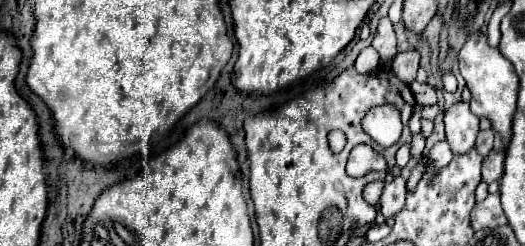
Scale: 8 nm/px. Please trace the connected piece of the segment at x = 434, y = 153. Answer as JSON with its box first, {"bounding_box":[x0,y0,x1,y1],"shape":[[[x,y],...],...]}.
{"bounding_box":[428,140,454,168],"shape":[[[444,140],[444,142],[438,142],[438,144],[430,150],[428,162],[434,162],[438,168],[444,168],[444,166],[448,166],[448,164],[450,164],[452,156],[454,156],[454,154],[452,154],[452,150],[450,150],[448,142]]]}

